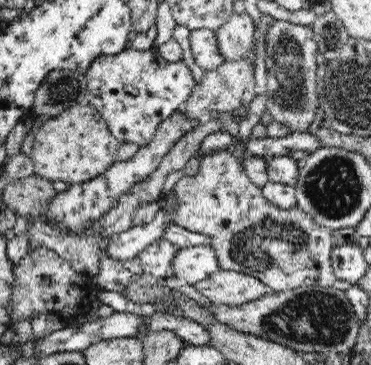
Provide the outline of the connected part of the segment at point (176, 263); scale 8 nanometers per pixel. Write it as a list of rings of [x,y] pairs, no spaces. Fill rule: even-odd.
[[[211,245],[179,249],[173,260],[174,276],[194,281],[204,280],[219,269],[217,254]]]

